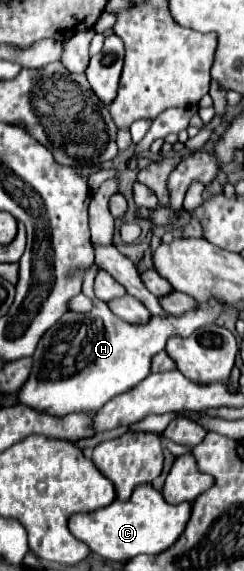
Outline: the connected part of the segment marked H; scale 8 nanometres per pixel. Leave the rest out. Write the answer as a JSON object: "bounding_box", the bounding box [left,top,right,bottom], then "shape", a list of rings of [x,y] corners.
{"bounding_box":[17,266,223,418],"shape":[[[89,266],[83,274],[82,293],[93,298],[93,310],[87,314],[65,314],[37,344],[33,354],[33,368],[27,382],[17,392],[17,400],[37,412],[49,414],[53,418],[65,418],[67,414],[89,414],[99,410],[111,398],[131,390],[151,372],[151,358],[165,350],[167,338],[173,334],[189,336],[193,330],[211,324],[223,304],[209,300],[199,306],[199,310],[187,312],[181,318],[157,318],[153,316],[149,324],[135,326],[119,320],[105,302],[97,300],[94,294],[95,274],[99,266]]]}

